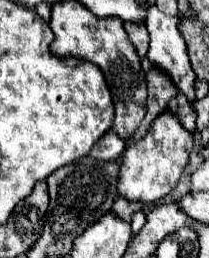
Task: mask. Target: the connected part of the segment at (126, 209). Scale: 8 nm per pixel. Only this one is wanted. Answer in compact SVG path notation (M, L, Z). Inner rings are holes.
M119 197L110 211L114 214L119 214L123 220L131 220L131 214L141 210L141 208L143 208L143 202L129 202L129 200Z

